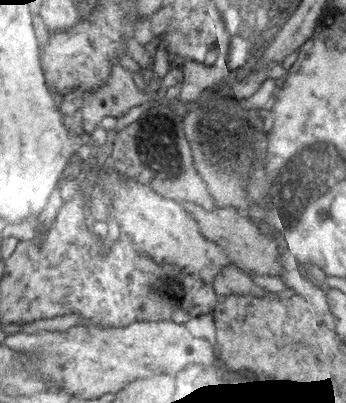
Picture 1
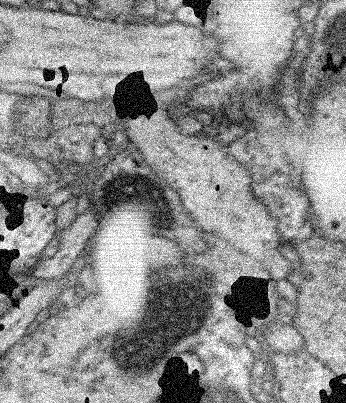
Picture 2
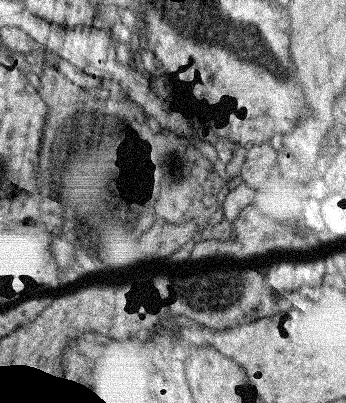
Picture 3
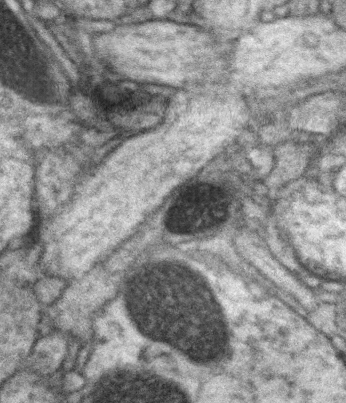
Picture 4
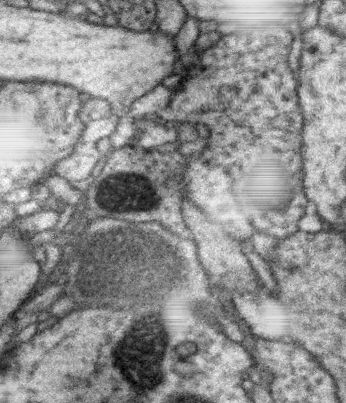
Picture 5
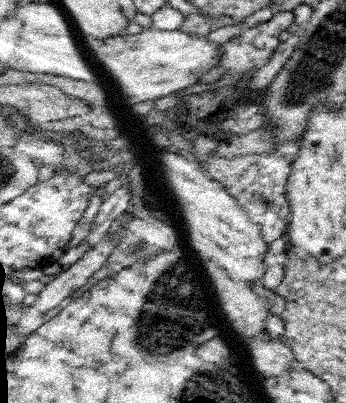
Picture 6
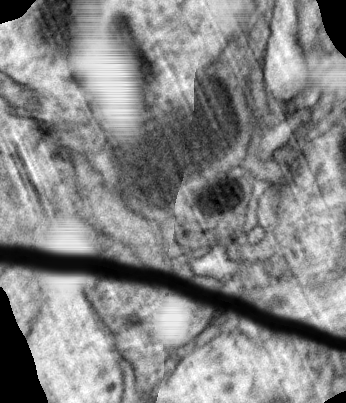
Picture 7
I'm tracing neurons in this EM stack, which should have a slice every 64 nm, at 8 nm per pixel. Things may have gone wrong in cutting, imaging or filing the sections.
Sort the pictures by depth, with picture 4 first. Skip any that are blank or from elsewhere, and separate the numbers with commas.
4, 6, 2, 1, 5, 7, 3

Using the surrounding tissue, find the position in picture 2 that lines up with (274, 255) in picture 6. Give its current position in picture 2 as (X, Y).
(298, 243)

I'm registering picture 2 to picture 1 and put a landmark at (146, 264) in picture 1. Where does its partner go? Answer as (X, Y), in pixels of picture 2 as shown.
(245, 172)

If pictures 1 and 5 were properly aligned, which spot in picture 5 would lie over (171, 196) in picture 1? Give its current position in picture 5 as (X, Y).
(180, 203)

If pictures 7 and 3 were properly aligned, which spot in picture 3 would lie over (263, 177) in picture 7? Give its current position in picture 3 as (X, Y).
(173, 117)

